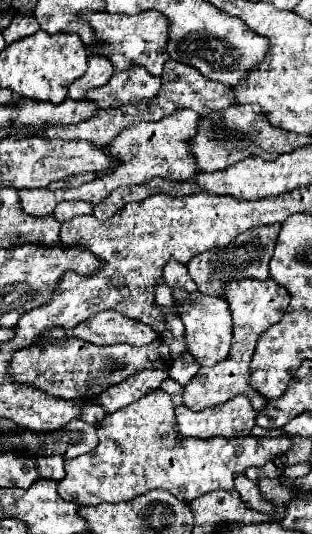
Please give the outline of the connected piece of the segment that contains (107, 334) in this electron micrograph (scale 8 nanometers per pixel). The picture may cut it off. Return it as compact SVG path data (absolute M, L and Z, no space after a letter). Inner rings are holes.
M104 310L100 314L94 314L86 322L78 324L74 330L54 330L50 334L44 334L42 340L58 340L66 336L78 336L96 346L110 346L120 342L130 346L144 346L160 338L150 326L140 324L136 320L128 320L116 310Z

